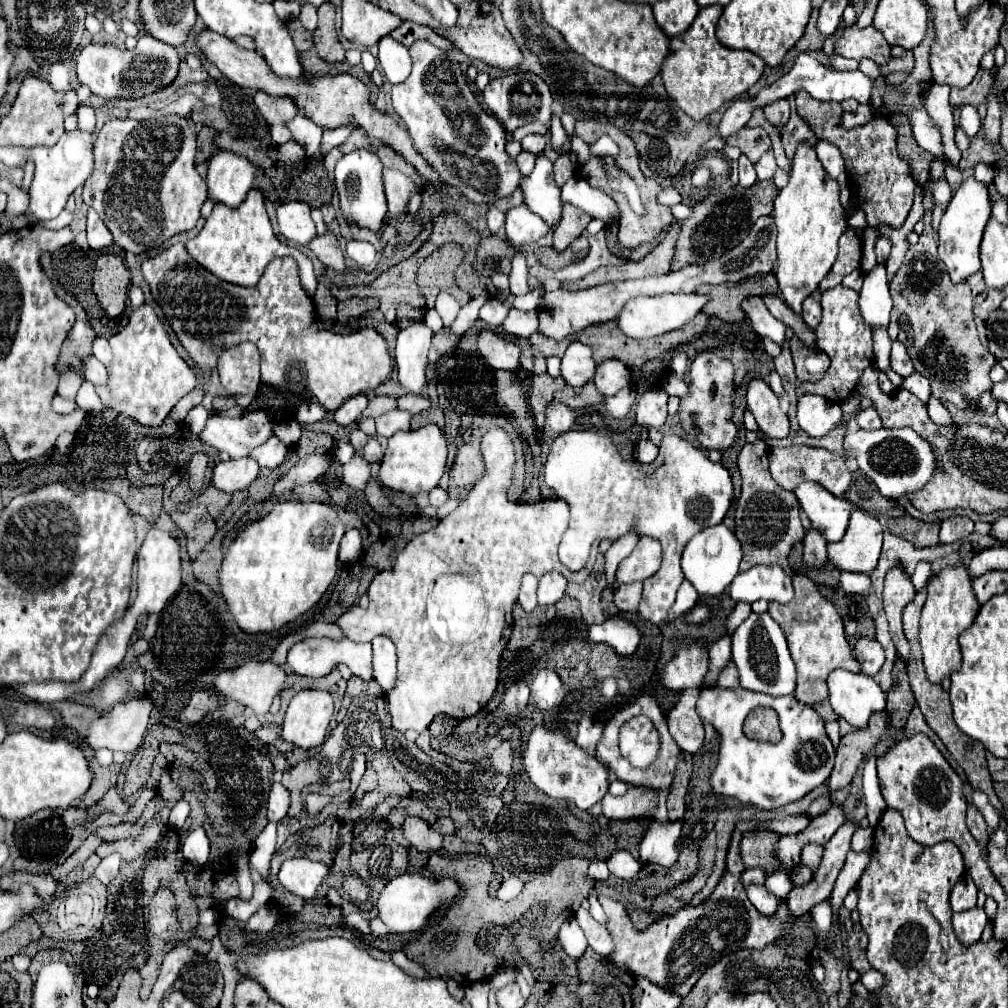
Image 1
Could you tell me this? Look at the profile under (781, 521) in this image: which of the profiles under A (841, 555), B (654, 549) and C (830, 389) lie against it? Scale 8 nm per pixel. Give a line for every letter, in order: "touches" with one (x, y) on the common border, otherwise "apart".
A: apart
B: apart
C: apart

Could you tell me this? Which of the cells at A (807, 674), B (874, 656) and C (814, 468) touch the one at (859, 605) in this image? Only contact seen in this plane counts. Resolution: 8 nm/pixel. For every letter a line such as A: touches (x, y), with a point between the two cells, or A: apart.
A: touches (839, 615)
B: touches (862, 637)
C: apart

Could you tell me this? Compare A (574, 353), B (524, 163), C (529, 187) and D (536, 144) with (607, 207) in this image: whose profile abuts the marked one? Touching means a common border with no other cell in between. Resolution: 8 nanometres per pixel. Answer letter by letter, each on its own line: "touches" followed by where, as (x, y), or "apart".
A: apart
B: apart
C: touches (560, 195)
D: apart

